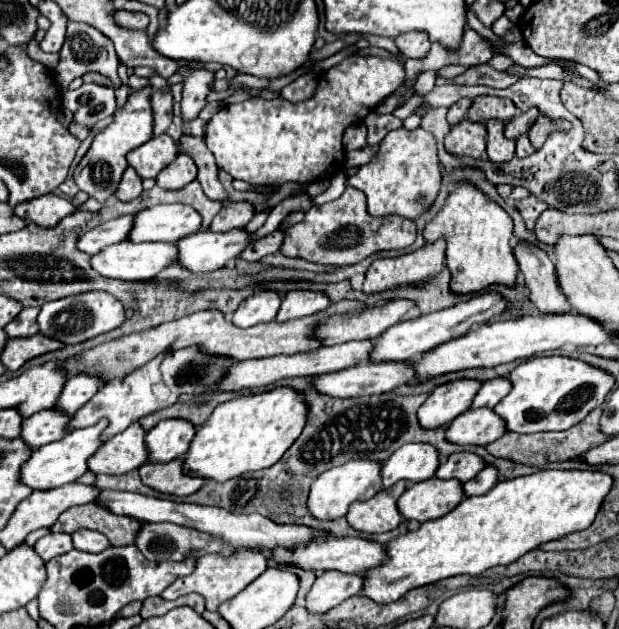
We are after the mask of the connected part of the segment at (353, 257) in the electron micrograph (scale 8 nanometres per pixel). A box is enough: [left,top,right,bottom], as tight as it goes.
[282,187,416,265]

